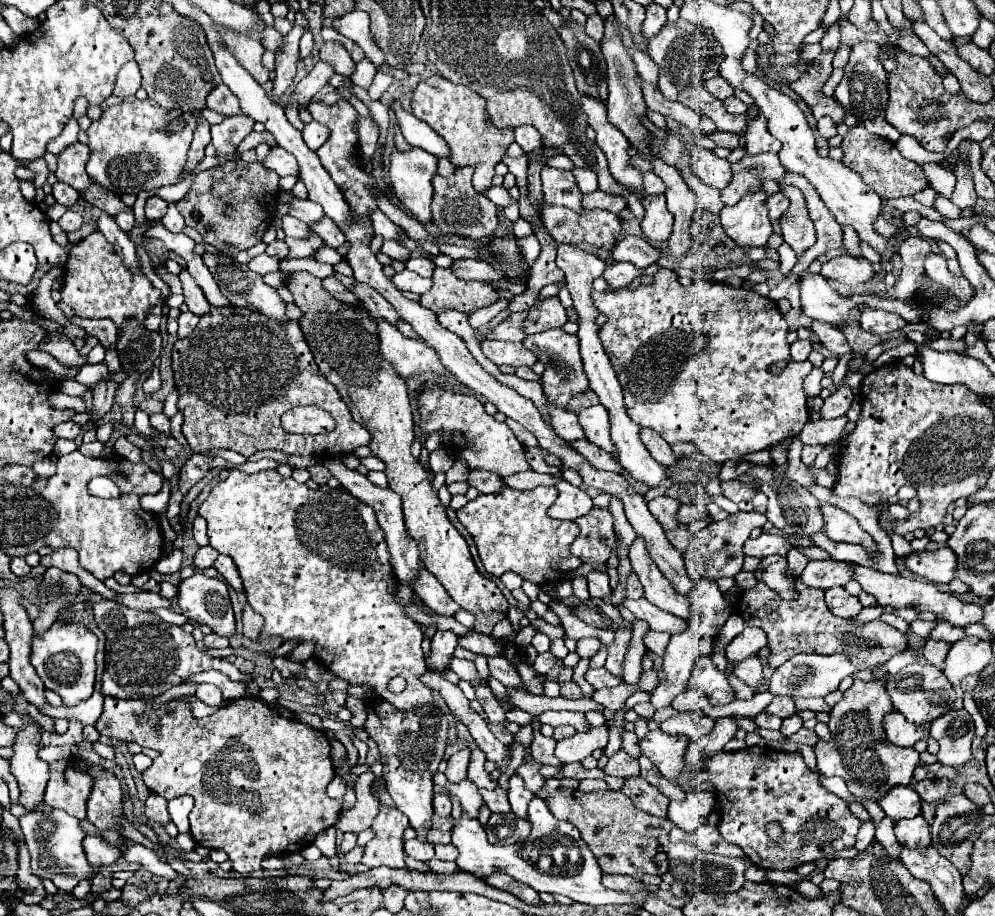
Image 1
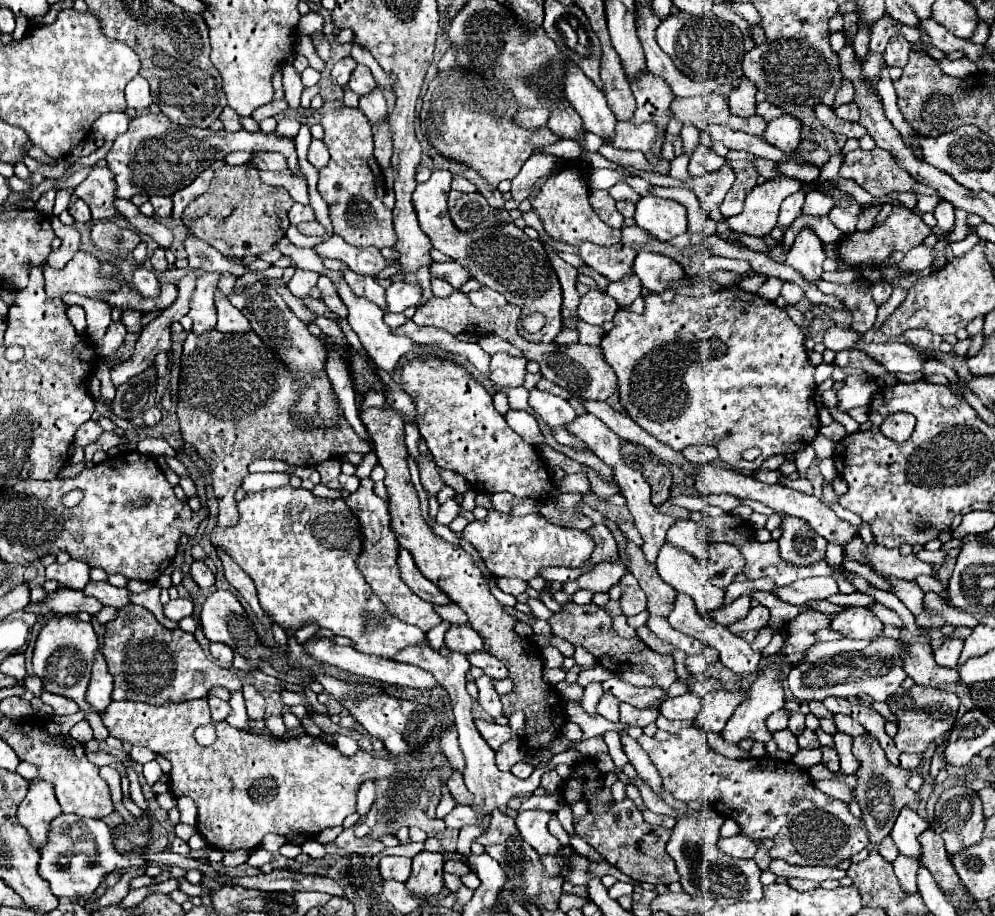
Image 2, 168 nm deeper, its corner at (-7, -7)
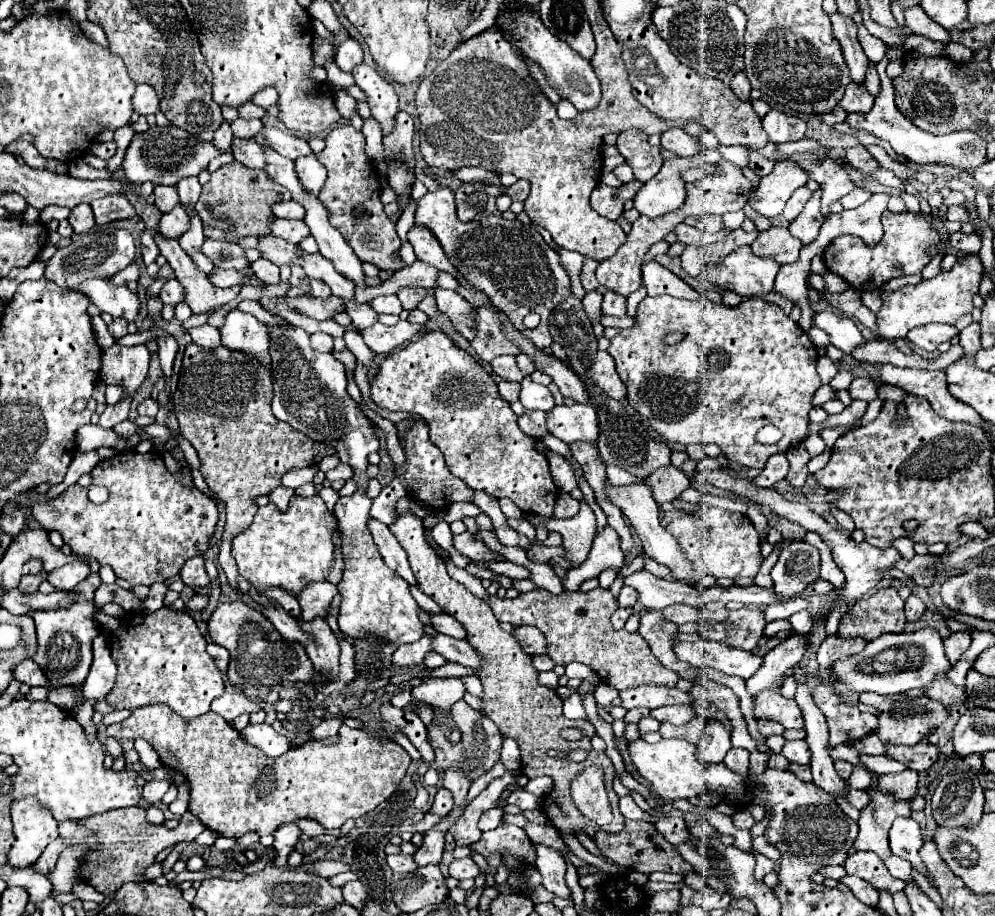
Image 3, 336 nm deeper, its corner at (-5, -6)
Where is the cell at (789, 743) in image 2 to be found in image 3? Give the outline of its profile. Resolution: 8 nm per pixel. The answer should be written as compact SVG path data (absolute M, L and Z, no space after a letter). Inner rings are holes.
M786 741L782 755L790 761L790 763L800 763L800 765L808 765L810 763L810 747L806 741Z

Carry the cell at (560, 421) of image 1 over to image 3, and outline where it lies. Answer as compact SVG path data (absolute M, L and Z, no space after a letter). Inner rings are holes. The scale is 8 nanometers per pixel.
M524 377L524 381L520 383L520 403L526 409L540 409L540 411L550 411L554 407L554 399L552 393L548 391L548 387L534 383L530 377Z

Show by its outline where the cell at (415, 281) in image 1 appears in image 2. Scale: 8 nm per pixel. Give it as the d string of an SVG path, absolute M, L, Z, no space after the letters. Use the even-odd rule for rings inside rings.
M400 280L386 290L388 312L404 312L408 306L418 306L422 300L422 288L418 284Z

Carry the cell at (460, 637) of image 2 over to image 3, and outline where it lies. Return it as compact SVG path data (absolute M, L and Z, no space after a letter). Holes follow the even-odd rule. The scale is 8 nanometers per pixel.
M436 613L436 615L430 615L430 619L432 619L432 627L438 633L444 633L444 635L450 635L450 637L456 637L456 639L466 639L464 627L456 619L452 619L452 615Z

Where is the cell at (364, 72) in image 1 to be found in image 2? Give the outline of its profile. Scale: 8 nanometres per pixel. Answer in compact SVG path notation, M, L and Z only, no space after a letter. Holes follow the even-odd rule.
M374 88L370 94L362 96L358 108L366 114L370 124L374 124L376 120L382 120L386 116L386 100L384 100L382 88Z

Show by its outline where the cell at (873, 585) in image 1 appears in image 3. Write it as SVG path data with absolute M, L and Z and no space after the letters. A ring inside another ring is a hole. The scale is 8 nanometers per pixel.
M706 509L702 517L694 519L690 515L674 519L666 531L678 541L686 559L694 565L694 577L702 579L712 575L716 579L728 577L754 577L760 569L760 535L750 523L750 519L742 513L730 513L724 509Z

